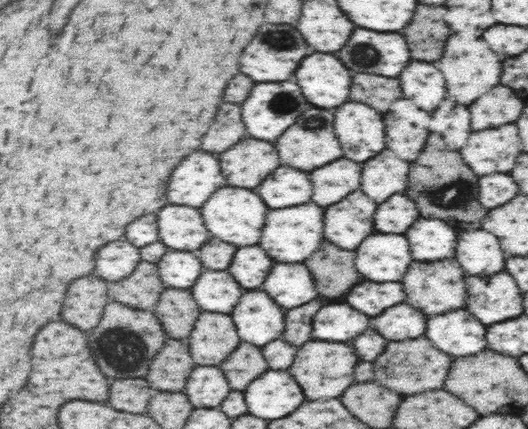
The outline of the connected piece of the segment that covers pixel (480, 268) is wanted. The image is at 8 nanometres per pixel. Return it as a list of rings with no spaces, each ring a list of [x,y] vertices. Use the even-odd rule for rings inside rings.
[[[485,230],[461,232],[455,256],[471,276],[491,276],[505,268],[505,252],[499,240]]]

